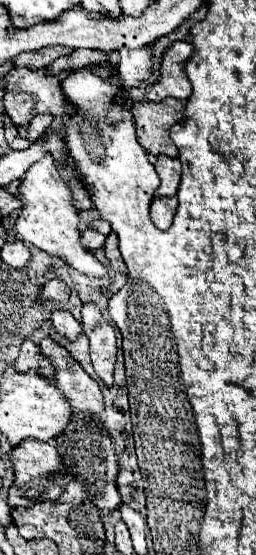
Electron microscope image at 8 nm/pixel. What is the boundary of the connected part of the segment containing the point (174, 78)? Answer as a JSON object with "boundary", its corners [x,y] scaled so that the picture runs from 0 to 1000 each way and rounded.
{"boundary":[[[727,72],[680,76],[633,101],[625,137],[602,151],[563,159],[563,177],[594,184],[625,184],[656,173],[727,180],[750,169],[750,155],[711,126],[711,115],[750,101],[750,79]]]}

